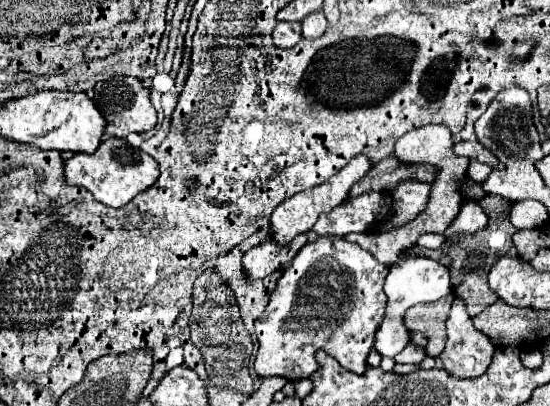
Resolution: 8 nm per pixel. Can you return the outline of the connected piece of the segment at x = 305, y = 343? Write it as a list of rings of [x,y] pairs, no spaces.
[[[320,237],[306,243],[280,277],[270,303],[254,323],[260,345],[254,363],[256,373],[260,377],[280,375],[288,381],[310,377],[318,369],[318,363],[314,359],[316,349],[324,349],[336,357],[342,367],[354,373],[364,373],[366,357],[374,345],[374,333],[378,329],[378,323],[382,323],[386,311],[386,293],[382,289],[386,273],[388,267],[374,261],[374,257],[358,243],[344,241],[342,237]]]

